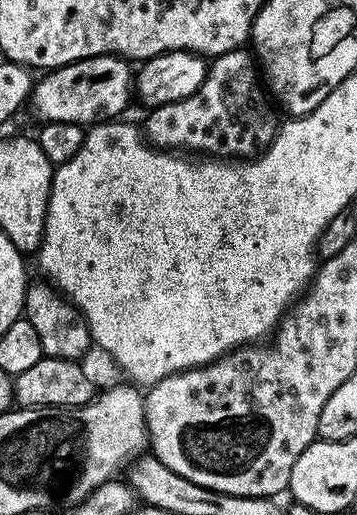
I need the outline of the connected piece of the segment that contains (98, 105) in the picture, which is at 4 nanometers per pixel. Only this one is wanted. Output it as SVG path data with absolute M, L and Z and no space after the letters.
M102 54L96 58L86 58L60 70L44 73L43 78L34 83L29 99L43 122L77 122L87 128L92 124L109 122L133 102L133 66L128 59L114 54Z

